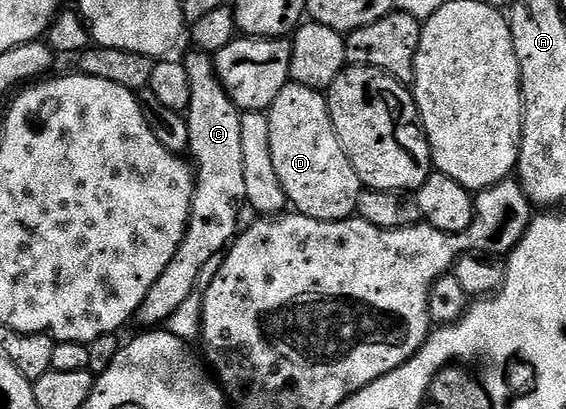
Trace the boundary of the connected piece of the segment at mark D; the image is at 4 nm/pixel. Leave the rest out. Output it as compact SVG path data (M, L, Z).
M290 82L282 94L274 98L267 113L270 122L270 154L274 158L274 170L278 170L278 182L282 182L282 190L286 190L288 195L289 205L299 215L319 220L347 220L355 217L362 185L350 158L342 150L342 142L338 142L325 93Z

